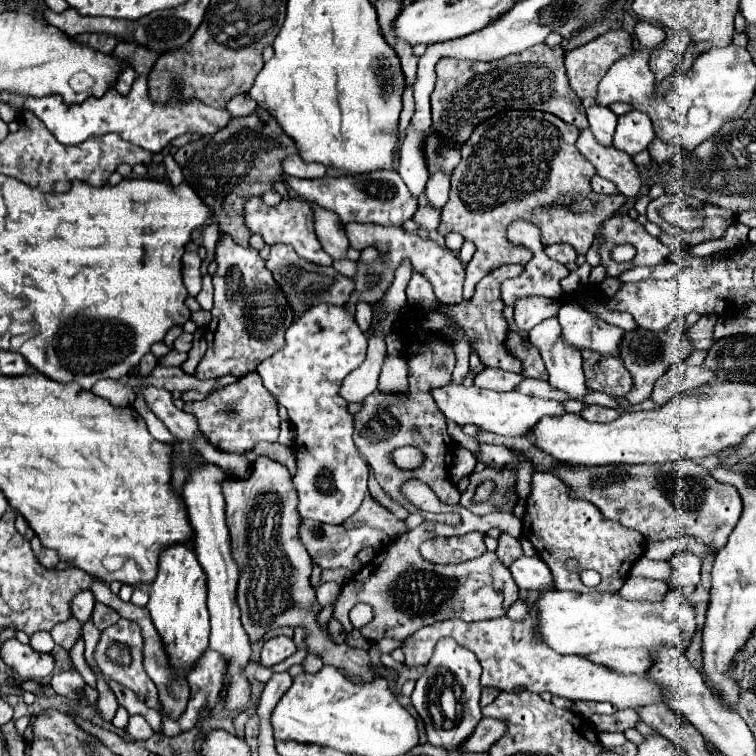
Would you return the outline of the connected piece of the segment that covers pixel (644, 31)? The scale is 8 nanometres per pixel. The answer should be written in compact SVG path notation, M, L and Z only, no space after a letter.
M639 20L639 22L637 22L635 34L637 34L641 46L647 46L647 48L653 48L653 46L657 46L659 42L665 40L665 32L663 32L661 28L645 22L645 20Z

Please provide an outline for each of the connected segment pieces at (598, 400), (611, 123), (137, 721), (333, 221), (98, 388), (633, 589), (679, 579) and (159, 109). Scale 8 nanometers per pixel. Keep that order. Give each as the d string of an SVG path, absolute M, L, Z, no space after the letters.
M589 392L587 396L587 404L599 404L599 406L609 406L609 408L617 408L617 402L601 392Z
M595 104L587 108L587 120L591 124L591 132L595 134L595 138L601 140L601 144L611 146L611 138L617 126L617 116L609 108Z
M135 714L135 716L129 716L129 724L125 728L125 732L133 738L133 740L147 740L153 736L153 728L145 722L143 716Z
M313 204L313 212L315 212L315 220L317 220L317 236L319 242L323 246L323 250L333 258L333 260L343 260L347 258L347 250L349 250L349 240L345 236L343 224L339 220L337 214Z
M99 380L91 392L107 398L115 407L132 406L136 399L135 391L125 386L125 380Z
M627 578L621 586L621 592L617 592L625 600L651 600L661 602L667 594L669 586L659 580L647 580L647 578Z
M689 550L677 552L671 558L671 566L673 566L673 586L691 590L699 584L701 558L697 558L693 552L689 552Z
M139 76L131 92L127 96L121 96L113 88L105 92L105 96L95 98L89 96L89 100L81 104L65 104L61 96L45 96L45 98L27 98L23 104L27 110L37 114L43 124L55 134L61 144L79 144L87 140L89 136L103 136L109 132L119 134L123 140L129 140L135 146L141 146L149 152L161 152L173 138L185 134L185 132L199 132L199 134L215 134L221 130L229 120L227 110L213 110L209 106L199 104L197 100L189 102L167 102L165 106L153 104L147 96L147 78Z

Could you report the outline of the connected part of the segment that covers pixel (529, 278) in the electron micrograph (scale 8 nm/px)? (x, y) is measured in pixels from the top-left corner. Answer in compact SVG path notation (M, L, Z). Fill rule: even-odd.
M543 246L531 248L533 258L525 264L525 270L517 278L501 282L501 298L505 305L513 306L521 296L545 296L551 300L569 300L569 294L561 288L559 280L569 274L565 264L545 256Z

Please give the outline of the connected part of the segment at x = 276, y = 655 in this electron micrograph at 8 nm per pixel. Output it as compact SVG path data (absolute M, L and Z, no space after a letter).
M275 636L265 642L261 650L261 666L275 666L295 652L295 644L287 636Z

